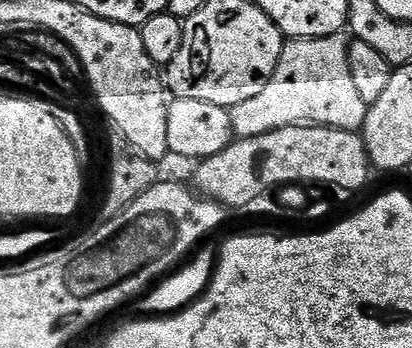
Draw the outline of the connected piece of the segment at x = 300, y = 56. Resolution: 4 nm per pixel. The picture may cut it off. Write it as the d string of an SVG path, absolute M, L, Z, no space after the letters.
M344 34L326 38L310 38L309 40L289 39L282 50L282 58L278 58L274 78L270 78L270 82L266 82L266 87L255 98L249 98L247 102L231 108L233 133L242 140L273 132L276 128L293 128L294 126L337 128L359 133L364 127L364 119L369 105L362 102L350 75L349 43L349 37Z

